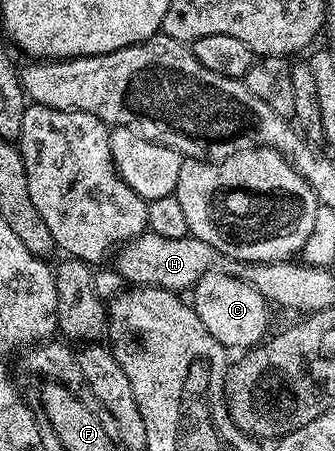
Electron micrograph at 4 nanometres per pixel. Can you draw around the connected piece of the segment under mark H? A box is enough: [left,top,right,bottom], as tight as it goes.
[113,229,219,293]

